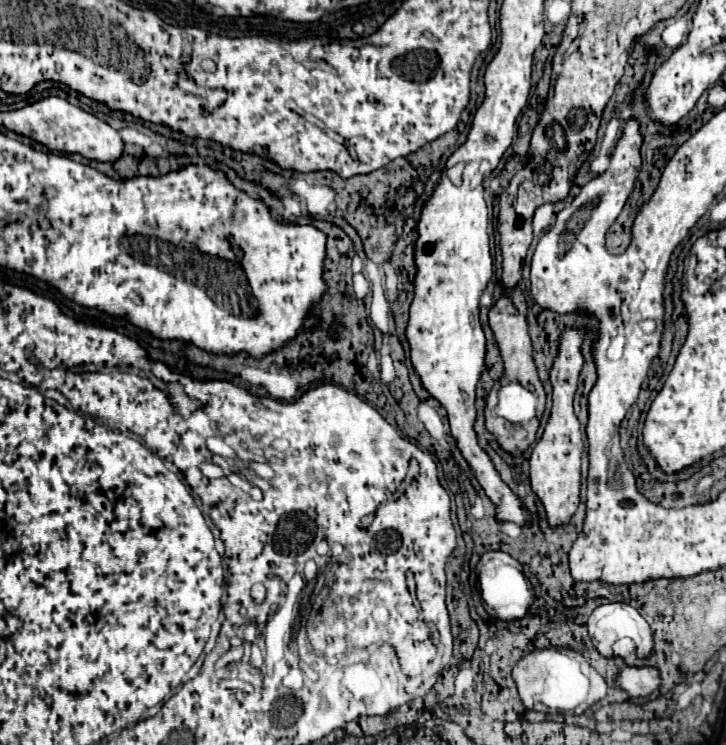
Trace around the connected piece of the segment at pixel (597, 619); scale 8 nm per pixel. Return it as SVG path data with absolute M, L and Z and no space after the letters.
M620 602L598 606L588 618L588 632L594 648L606 658L612 658L612 646L620 638L632 638L638 656L648 656L654 644L644 616L636 608Z

